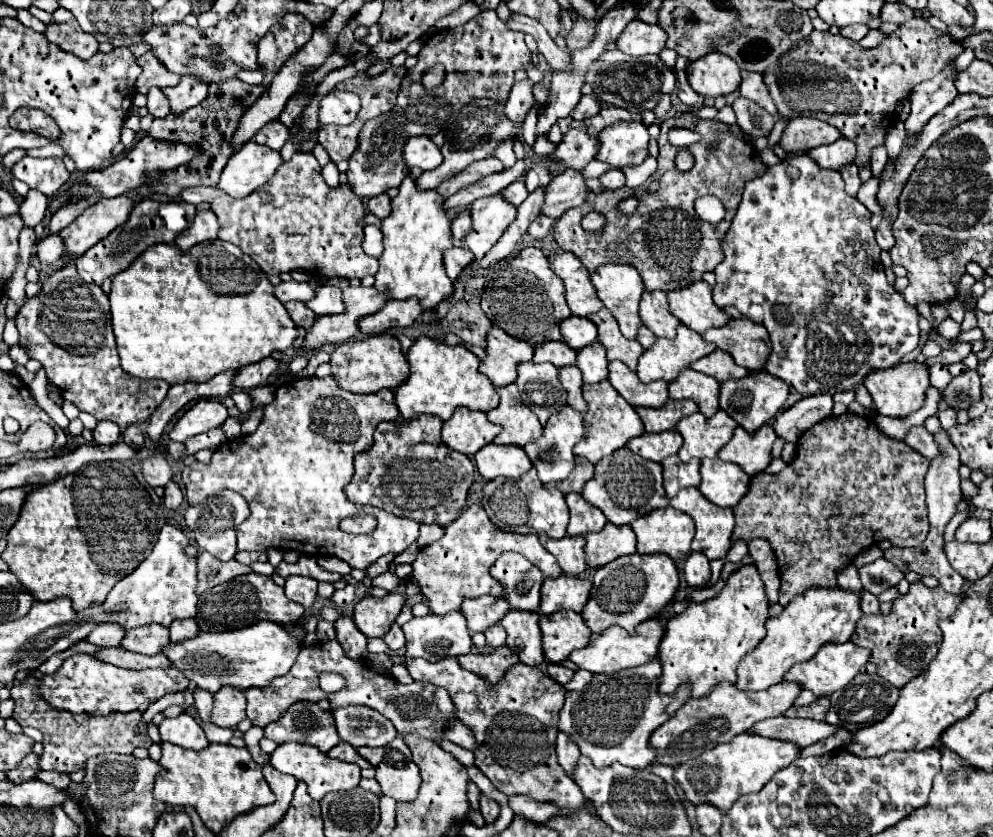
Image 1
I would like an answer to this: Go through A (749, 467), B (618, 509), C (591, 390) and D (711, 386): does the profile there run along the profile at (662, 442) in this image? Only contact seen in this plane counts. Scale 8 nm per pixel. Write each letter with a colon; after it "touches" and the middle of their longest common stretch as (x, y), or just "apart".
A: apart
B: touches (642, 455)
C: touches (634, 437)
D: apart

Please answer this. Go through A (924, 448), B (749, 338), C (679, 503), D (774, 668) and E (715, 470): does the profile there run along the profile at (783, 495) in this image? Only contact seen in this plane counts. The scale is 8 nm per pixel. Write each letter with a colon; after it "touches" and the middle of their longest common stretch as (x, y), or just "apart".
A: touches (915, 450)
B: apart
C: touches (732, 527)
D: touches (808, 589)
E: touches (745, 492)

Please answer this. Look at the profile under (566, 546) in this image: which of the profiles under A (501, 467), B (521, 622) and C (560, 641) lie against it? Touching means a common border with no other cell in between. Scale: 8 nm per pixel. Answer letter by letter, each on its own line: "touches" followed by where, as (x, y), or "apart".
A: apart
B: apart
C: apart

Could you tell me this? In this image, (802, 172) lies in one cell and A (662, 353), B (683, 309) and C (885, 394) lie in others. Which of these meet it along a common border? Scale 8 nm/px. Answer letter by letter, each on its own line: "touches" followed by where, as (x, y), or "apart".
A: apart
B: touches (713, 299)
C: touches (876, 369)

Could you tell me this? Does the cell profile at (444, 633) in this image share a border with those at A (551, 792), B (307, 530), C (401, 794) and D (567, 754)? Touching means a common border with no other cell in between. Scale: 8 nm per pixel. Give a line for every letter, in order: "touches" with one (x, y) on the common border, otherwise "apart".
A: touches (430, 660)
B: apart
C: apart
D: apart

